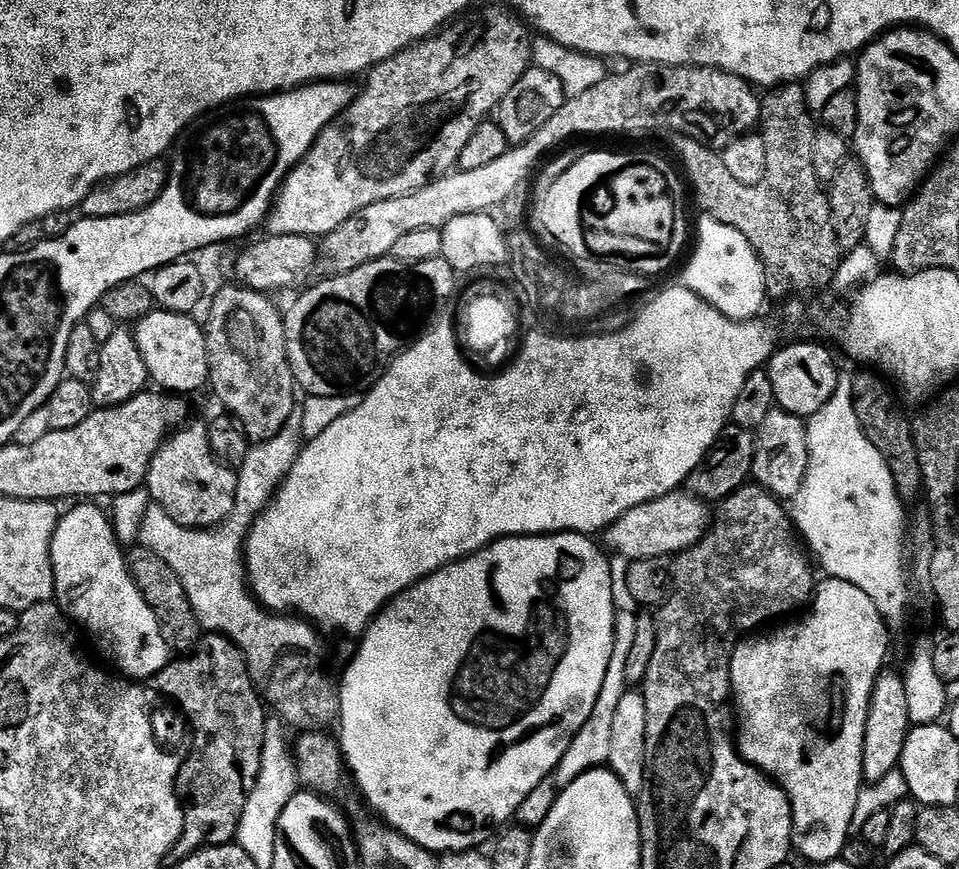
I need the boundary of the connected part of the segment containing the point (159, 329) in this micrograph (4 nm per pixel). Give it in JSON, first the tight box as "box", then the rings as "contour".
{"box":[134,310,209,394],"contour":[[[153,310],[149,316],[142,318],[134,325],[134,335],[138,342],[138,350],[142,350],[142,362],[146,362],[146,370],[153,381],[161,384],[161,389],[172,394],[185,394],[184,392],[196,392],[200,387],[209,383],[208,378],[208,351],[206,350],[206,338],[203,327],[192,321],[191,315],[183,316],[163,310]]]}

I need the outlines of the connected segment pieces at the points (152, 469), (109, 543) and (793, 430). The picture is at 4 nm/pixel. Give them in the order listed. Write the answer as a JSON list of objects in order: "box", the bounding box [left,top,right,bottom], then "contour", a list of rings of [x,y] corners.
[{"box":[146,423,237,528],"contour":[[[185,423],[169,435],[148,467],[146,487],[151,503],[169,516],[169,521],[187,528],[214,528],[234,510],[237,473],[210,450],[207,423]]]},{"box":[52,502,170,682],"contour":[[[92,502],[77,504],[77,508],[61,515],[52,539],[55,603],[69,621],[80,623],[108,647],[125,677],[136,682],[151,681],[170,662],[158,618],[132,580],[125,549],[112,528],[109,513],[95,508]]]},{"box":[751,406,808,502],"contour":[[[777,406],[766,414],[762,426],[755,429],[756,453],[751,479],[770,496],[781,502],[795,501],[802,490],[808,469],[808,426],[805,417],[795,416]]]}]

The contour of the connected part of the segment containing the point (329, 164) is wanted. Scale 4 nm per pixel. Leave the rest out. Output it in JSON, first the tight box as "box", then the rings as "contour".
{"box":[267,3,533,238],"contour":[[[503,3],[500,4],[494,5],[493,8],[478,9],[479,7],[477,7],[471,14],[441,28],[435,36],[429,36],[427,40],[422,40],[419,44],[412,44],[406,50],[402,50],[372,67],[367,73],[368,81],[365,82],[364,89],[361,87],[357,91],[356,97],[350,102],[350,106],[346,110],[342,110],[342,114],[338,114],[338,118],[334,118],[334,122],[330,122],[326,126],[326,130],[322,130],[322,134],[316,139],[314,146],[295,164],[284,183],[280,185],[280,191],[276,193],[276,199],[272,202],[272,210],[268,213],[267,235],[294,234],[295,236],[313,238],[326,237],[334,230],[338,230],[338,226],[342,226],[342,222],[354,218],[354,214],[358,214],[358,210],[366,210],[366,206],[370,206],[374,202],[386,202],[386,198],[402,198],[402,194],[414,194],[414,190],[422,190],[422,186],[447,176],[449,172],[453,171],[459,165],[462,149],[466,147],[466,142],[470,142],[474,130],[478,130],[478,126],[485,123],[495,113],[502,98],[506,98],[506,94],[510,94],[510,89],[518,83],[518,78],[522,78],[522,74],[526,74],[526,70],[533,67],[533,37],[528,36],[529,25],[511,8]]]}

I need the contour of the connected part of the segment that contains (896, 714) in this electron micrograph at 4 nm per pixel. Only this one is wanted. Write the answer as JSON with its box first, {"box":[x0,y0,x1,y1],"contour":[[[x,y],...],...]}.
{"box":[862,670,913,784],"contour":[[[885,670],[881,672],[870,698],[870,710],[866,718],[866,734],[862,742],[862,770],[864,771],[864,780],[868,784],[876,784],[891,772],[899,769],[903,746],[912,727],[913,722],[906,703],[906,686],[903,675],[899,671]]]}

